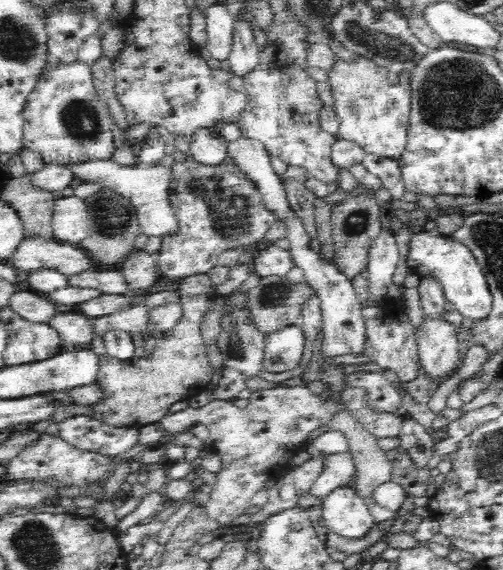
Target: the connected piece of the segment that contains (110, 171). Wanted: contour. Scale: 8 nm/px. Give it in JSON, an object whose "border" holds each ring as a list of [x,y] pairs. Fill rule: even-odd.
{"border":[[[88,160],[81,162],[65,162],[55,163],[62,167],[69,168],[72,172],[72,178],[79,179],[83,183],[94,183],[102,188],[111,189],[122,198],[127,198],[131,204],[136,207],[139,226],[143,234],[150,237],[177,237],[181,233],[181,222],[177,220],[177,214],[171,206],[171,195],[169,187],[173,181],[173,164],[172,161],[155,166],[147,167],[145,165],[138,167],[123,167],[119,163],[112,160]]]}

